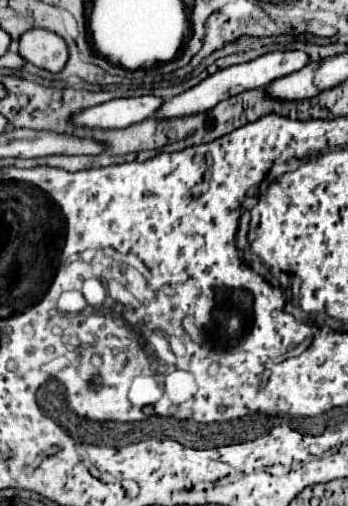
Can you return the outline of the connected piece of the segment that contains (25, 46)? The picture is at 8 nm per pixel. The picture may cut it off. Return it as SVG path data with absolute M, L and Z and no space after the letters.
M32 28L20 36L20 56L34 66L40 66L50 72L60 72L68 60L66 42L44 28Z

